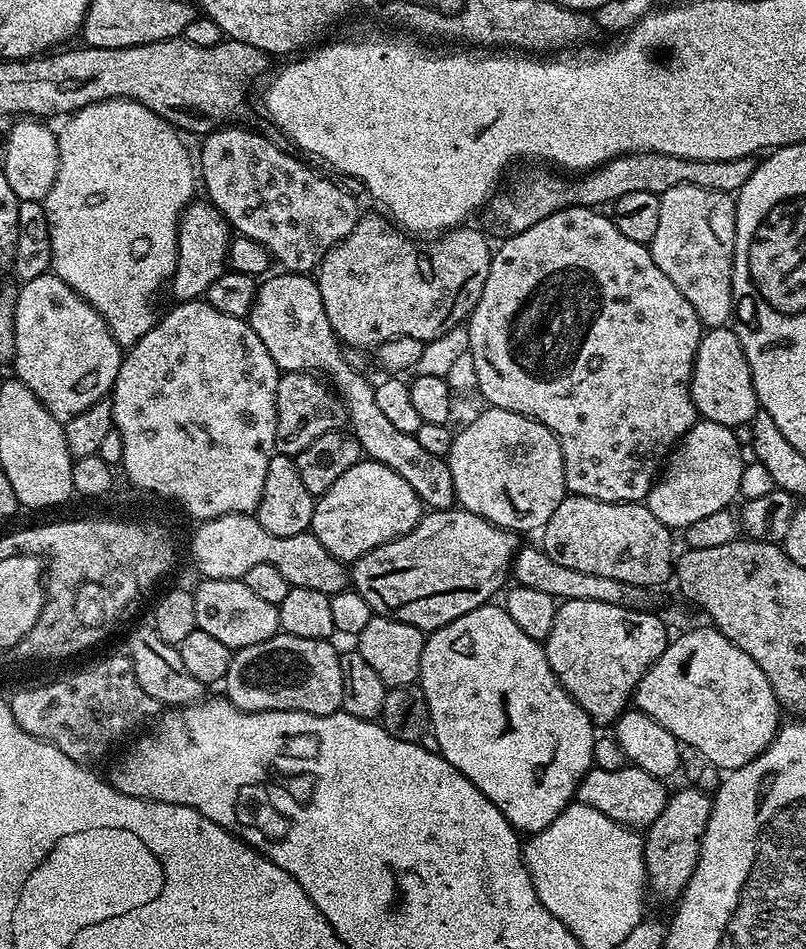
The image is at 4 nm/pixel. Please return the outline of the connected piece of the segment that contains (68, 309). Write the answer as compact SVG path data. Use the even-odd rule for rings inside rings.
M51 271L19 285L14 314L14 350L16 353L11 367L16 368L15 379L30 386L38 402L42 402L42 406L46 406L46 410L50 410L50 414L57 416L61 422L82 414L111 393L122 359L122 345L110 334L98 310Z

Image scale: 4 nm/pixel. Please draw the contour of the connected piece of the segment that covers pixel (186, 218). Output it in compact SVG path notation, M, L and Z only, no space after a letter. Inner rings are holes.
M193 202L180 214L180 226L176 229L176 270L172 273L170 289L177 301L199 300L207 293L212 283L224 273L228 263L230 229L223 214L210 202Z

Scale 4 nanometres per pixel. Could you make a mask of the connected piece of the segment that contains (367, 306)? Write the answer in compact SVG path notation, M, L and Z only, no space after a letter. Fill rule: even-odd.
M361 215L352 233L328 249L315 273L322 306L326 306L326 318L330 318L336 339L347 347L376 350L387 340L398 338L432 341L463 325L482 298L482 286L490 274L493 249L488 248L489 237L479 227L461 226L429 239L428 248L423 248L419 239L397 228L387 215L379 215Z

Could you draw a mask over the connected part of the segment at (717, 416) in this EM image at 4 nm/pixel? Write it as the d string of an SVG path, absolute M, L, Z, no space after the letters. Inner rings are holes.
M731 327L709 328L701 335L692 367L692 401L703 419L733 430L739 429L739 424L751 425L756 417L758 405L750 366L742 342Z

